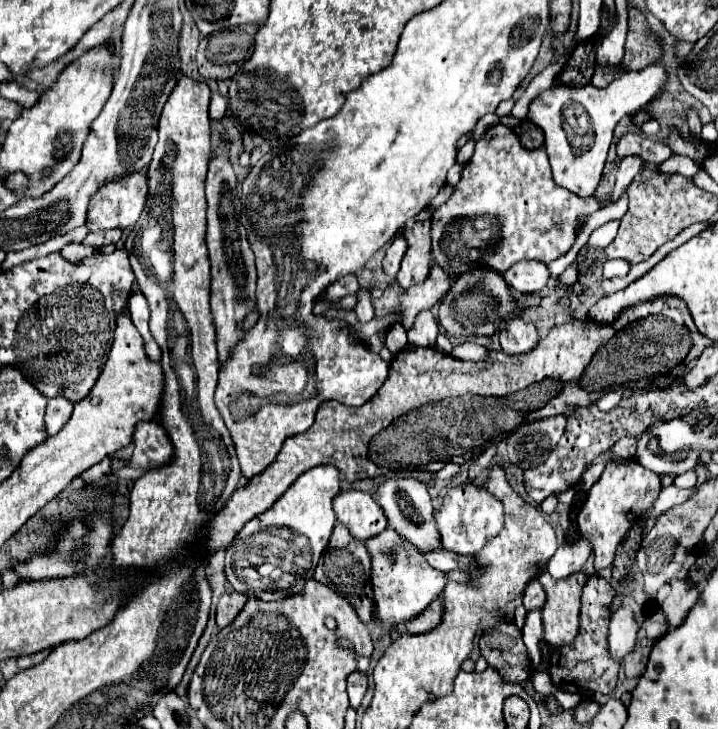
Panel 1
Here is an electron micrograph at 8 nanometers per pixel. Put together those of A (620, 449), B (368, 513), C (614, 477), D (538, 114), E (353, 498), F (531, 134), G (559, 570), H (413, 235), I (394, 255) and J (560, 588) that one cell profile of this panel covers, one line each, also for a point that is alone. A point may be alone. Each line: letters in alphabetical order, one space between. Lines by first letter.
A
B E
C
D
F
G
H
I
J

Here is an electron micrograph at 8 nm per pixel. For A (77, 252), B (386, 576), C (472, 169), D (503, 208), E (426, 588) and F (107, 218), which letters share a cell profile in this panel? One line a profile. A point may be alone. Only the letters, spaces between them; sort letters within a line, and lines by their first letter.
A
B E
C D
F

